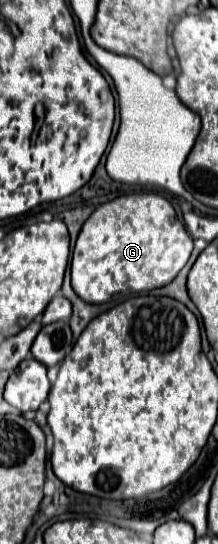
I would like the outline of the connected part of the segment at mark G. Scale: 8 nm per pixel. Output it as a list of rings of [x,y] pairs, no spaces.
[[[128,194],[98,206],[84,222],[72,252],[72,288],[88,304],[108,302],[116,294],[138,294],[162,288],[176,278],[192,252],[192,238],[178,220],[172,204],[160,194]]]

